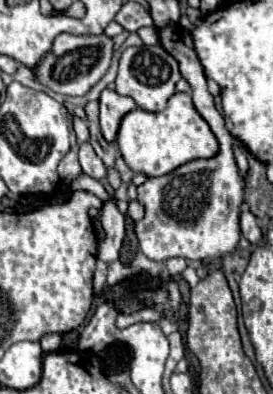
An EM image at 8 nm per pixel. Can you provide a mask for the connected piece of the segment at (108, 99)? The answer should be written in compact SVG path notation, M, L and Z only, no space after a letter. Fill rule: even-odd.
M114 89L102 91L102 95L100 95L100 129L102 129L102 135L106 137L106 141L114 143L120 119L136 107L138 105L134 99L122 97Z

